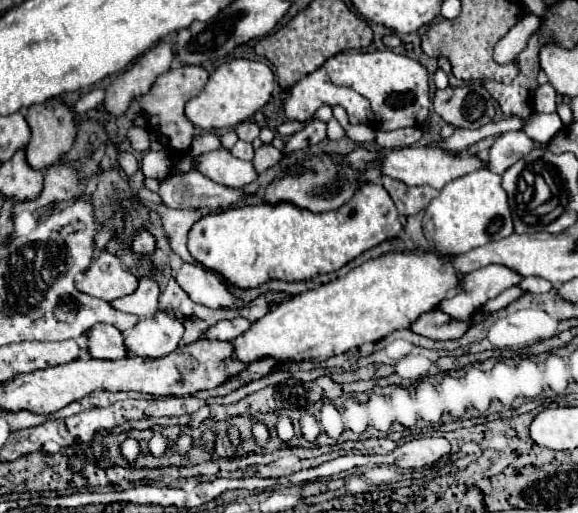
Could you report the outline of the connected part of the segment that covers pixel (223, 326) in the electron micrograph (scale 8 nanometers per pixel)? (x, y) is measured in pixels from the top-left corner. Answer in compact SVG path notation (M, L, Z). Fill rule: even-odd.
M235 317L235 319L227 319L227 321L219 321L215 325L211 325L203 337L205 339L215 339L215 341L231 341L235 339L239 333L247 331L251 325L249 319L243 319L243 317Z

